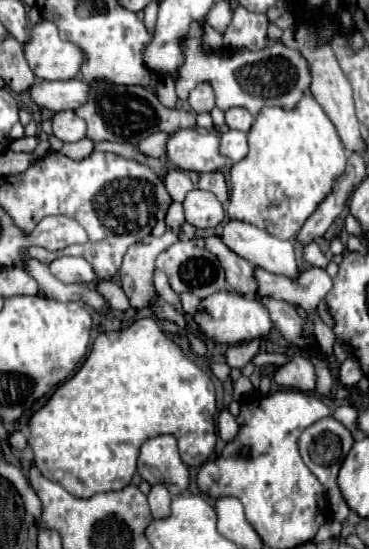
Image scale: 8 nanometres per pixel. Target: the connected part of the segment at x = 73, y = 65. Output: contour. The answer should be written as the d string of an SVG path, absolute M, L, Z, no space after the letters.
M41 21L31 27L31 39L25 45L25 57L31 71L39 79L75 79L85 63L85 53L71 41L59 37L59 29L51 21Z

